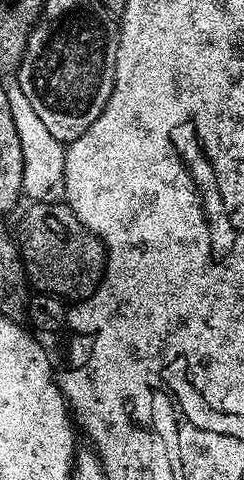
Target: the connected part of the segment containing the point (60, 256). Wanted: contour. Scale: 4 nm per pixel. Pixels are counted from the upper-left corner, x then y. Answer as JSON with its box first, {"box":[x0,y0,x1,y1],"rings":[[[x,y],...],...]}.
{"box":[16,200,106,300],"rings":[[[38,200],[30,204],[22,218],[22,227],[16,230],[22,266],[35,291],[57,294],[63,300],[81,300],[102,283],[106,273],[106,245],[76,220],[65,201],[54,201]]]}

